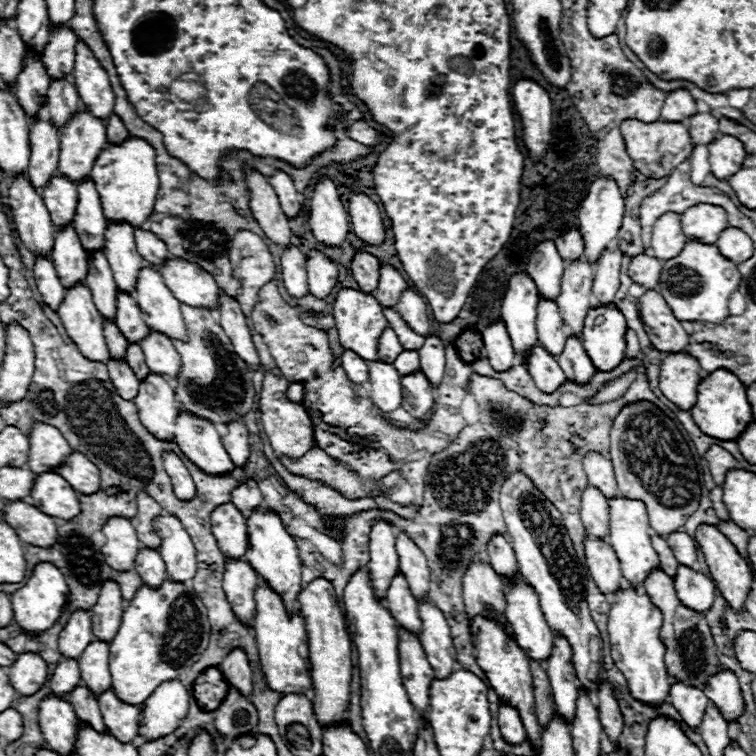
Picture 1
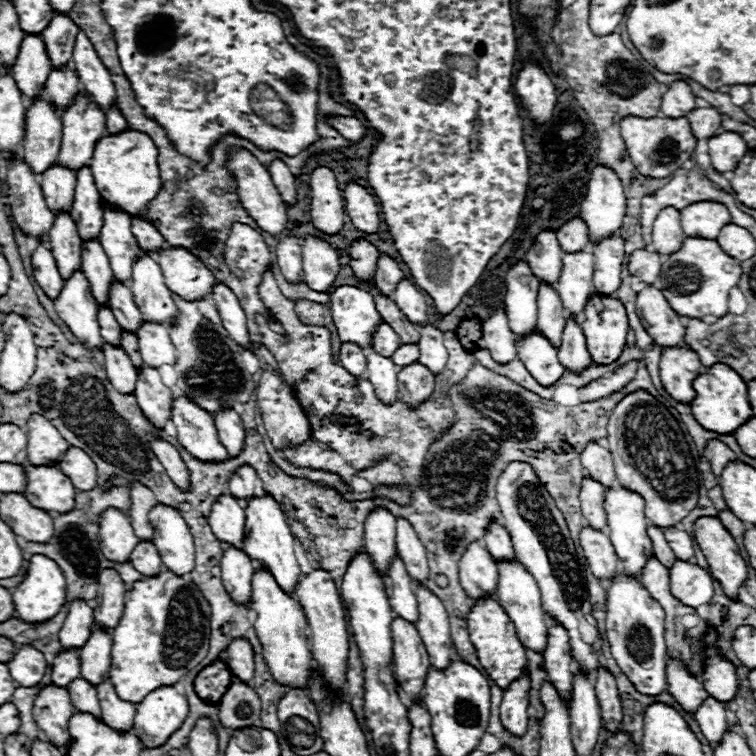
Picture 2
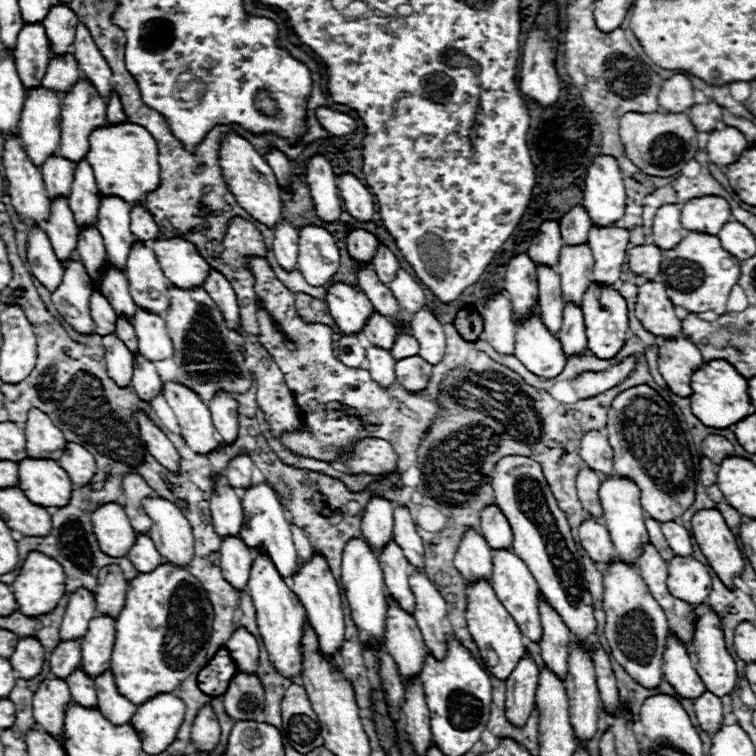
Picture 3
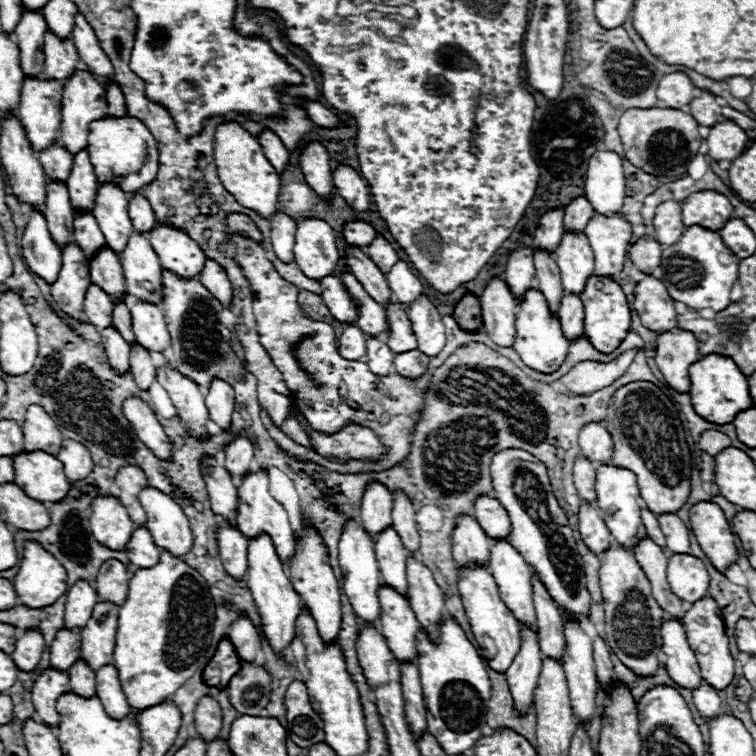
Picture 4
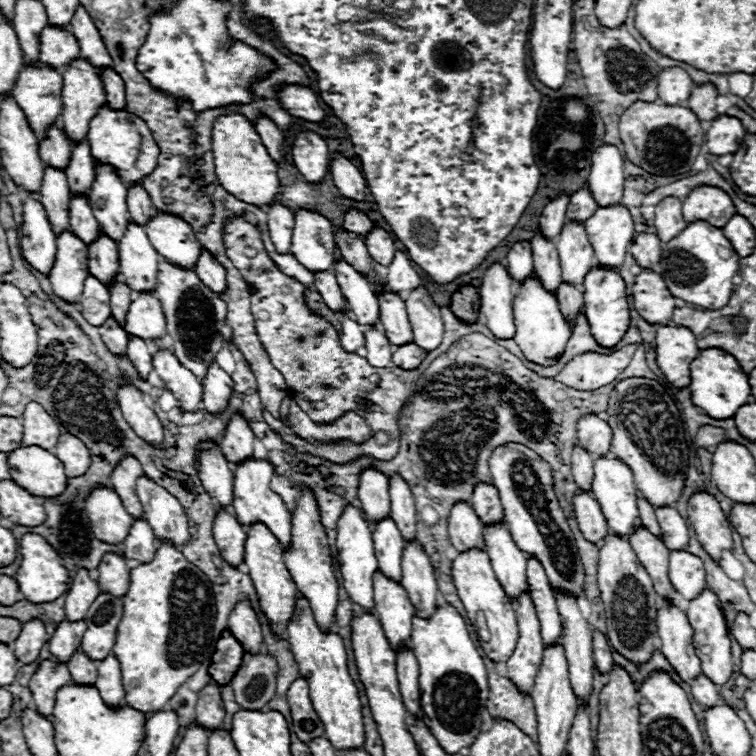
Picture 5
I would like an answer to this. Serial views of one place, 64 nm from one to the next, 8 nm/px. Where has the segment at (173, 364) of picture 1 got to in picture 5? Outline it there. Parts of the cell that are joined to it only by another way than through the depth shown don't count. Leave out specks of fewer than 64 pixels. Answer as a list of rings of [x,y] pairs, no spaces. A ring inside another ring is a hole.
[[[142,292],[134,296],[128,308],[126,316],[126,332],[140,336],[140,338],[152,338],[160,340],[164,336],[164,314],[160,308],[160,302],[154,294]]]

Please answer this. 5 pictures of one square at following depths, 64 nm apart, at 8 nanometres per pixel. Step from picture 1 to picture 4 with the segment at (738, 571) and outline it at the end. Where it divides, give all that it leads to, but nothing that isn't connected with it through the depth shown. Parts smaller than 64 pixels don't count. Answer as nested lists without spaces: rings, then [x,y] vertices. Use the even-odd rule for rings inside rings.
[[[698,502],[690,508],[694,536],[716,570],[724,572],[738,558],[732,528],[716,502]]]

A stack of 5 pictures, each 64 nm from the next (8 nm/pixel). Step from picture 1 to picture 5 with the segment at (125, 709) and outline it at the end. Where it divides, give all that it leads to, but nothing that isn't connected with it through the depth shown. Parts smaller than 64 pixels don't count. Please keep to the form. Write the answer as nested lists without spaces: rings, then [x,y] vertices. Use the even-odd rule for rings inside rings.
[[[106,656],[106,660],[98,664],[96,688],[100,690],[100,696],[106,700],[106,704],[110,706],[124,704],[122,674],[120,674],[120,664],[116,662],[116,656]]]

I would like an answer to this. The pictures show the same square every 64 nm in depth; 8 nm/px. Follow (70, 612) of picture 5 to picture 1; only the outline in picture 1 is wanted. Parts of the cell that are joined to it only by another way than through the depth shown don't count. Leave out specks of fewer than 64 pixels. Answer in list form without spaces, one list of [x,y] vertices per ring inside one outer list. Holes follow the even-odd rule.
[[[78,608],[68,618],[64,630],[60,632],[60,652],[68,658],[80,658],[84,648],[92,642],[92,618],[88,610]]]

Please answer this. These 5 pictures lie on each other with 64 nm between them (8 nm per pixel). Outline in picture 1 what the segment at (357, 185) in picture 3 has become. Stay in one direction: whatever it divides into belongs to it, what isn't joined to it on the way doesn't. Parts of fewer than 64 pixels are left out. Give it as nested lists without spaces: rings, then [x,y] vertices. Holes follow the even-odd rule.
[[[352,192],[348,198],[348,216],[352,232],[366,244],[380,244],[384,240],[384,222],[378,204],[362,192]]]

